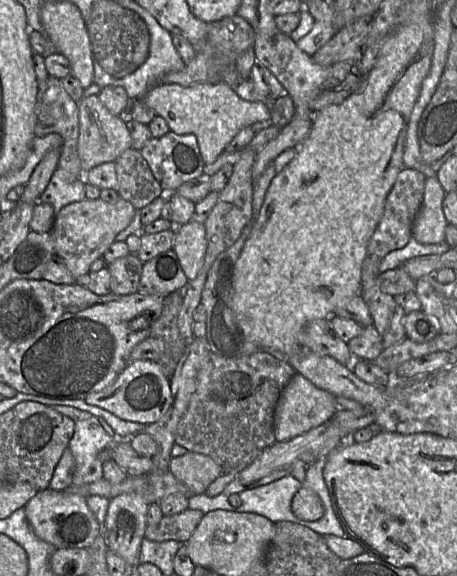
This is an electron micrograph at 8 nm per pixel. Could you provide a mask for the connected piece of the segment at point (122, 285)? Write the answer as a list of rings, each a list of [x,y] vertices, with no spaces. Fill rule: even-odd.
[[[135,253],[118,258],[107,267],[111,276],[111,294],[129,295],[138,292],[143,262]]]

